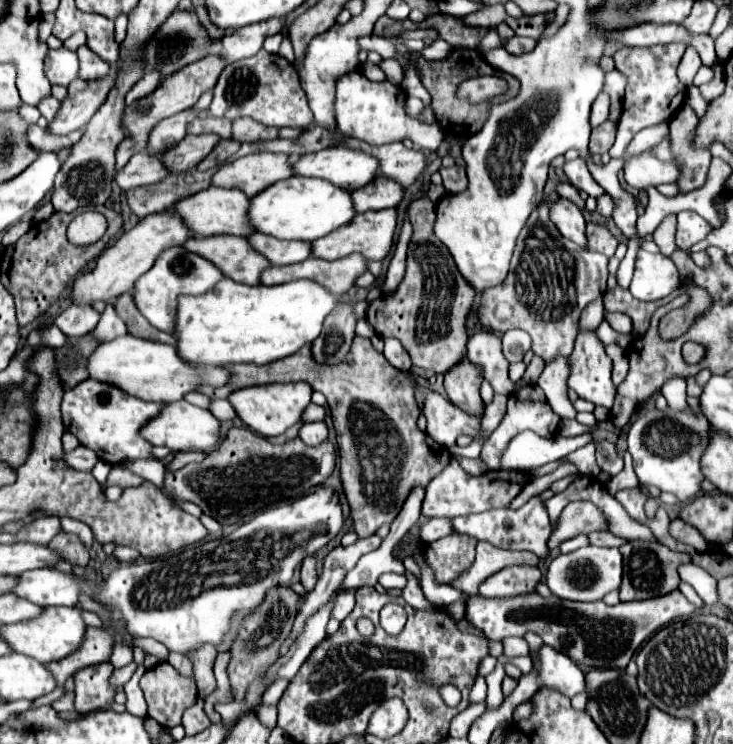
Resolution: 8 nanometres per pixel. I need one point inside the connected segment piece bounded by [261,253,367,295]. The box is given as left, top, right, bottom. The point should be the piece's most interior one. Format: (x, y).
(339, 276)

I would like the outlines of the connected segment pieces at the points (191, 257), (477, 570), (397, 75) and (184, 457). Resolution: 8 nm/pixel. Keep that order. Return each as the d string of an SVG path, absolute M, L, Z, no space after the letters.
M173 247L161 253L155 261L155 265L139 277L135 283L135 303L141 311L141 315L159 331L175 335L177 325L175 325L175 315L177 315L177 297L179 295L201 295L207 293L209 289L215 287L225 275L221 269L217 269L211 261L205 261L205 257L199 257L197 253L187 251L185 247Z
M481 541L481 543L477 543L477 557L475 557L473 565L469 569L465 569L465 573L461 573L461 577L457 577L457 581L453 581L451 587L459 589L467 595L477 595L479 583L483 583L489 575L501 571L503 567L509 567L515 563L537 565L539 557L535 553L529 553L529 551L497 549L495 545Z
M383 59L383 61L379 63L379 67L385 71L385 75L387 75L389 81L393 81L395 85L401 85L401 81L403 81L403 71L401 71L401 65L397 63L397 59Z
M189 451L189 453L175 453L175 457L165 465L167 471L177 471L181 469L185 463L193 463L193 461L201 461L205 459L205 453L195 453L195 451Z

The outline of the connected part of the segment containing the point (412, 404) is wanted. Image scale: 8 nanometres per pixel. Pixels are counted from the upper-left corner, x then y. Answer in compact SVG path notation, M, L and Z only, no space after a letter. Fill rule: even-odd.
M355 337L351 351L347 359L335 367L329 365L317 365L311 357L311 347L305 345L297 355L267 363L267 365L229 365L227 367L233 373L233 379L219 389L213 387L203 387L201 393L221 399L229 397L233 391L251 387L251 385L269 385L269 383L293 383L293 381L305 381L309 383L315 391L321 391L327 397L327 403L331 407L331 417L333 417L333 427L337 433L337 443L339 443L339 457L341 457L341 479L345 487L345 497L351 509L355 533L359 539L371 537L383 523L391 523L405 497L409 495L413 485L427 485L441 469L449 463L449 451L441 445L437 445L427 433L417 429L417 417L419 417L419 407L415 401L415 389L411 385L411 371L399 371L389 365L389 361L377 353L371 345L369 339Z

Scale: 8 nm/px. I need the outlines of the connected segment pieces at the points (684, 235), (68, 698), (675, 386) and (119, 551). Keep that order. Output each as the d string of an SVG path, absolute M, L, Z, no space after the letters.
M683 211L677 215L677 247L681 251L689 251L695 243L703 241L713 227L697 213Z
M67 691L59 701L55 701L53 703L53 709L55 711L69 711L69 713L75 713L77 709L75 709L75 705L73 705L73 691Z
M671 377L669 381L663 383L661 393L665 395L665 399L667 399L671 409L685 409L687 407L685 387L687 387L687 383L685 383L683 377Z
M115 547L113 557L117 561L135 561L139 557L139 553L135 549L131 549L131 547Z

